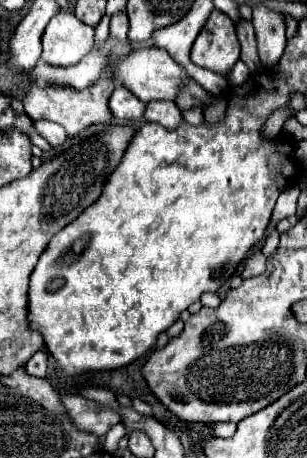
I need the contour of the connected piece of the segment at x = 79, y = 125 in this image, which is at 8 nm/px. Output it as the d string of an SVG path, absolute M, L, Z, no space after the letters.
M99 80L99 84L87 88L87 92L71 92L69 88L35 88L35 84L31 84L27 96L23 98L23 106L31 120L57 122L67 130L69 136L77 136L81 130L93 124L107 124L113 118L109 110L109 98L113 90L115 84L111 80Z

